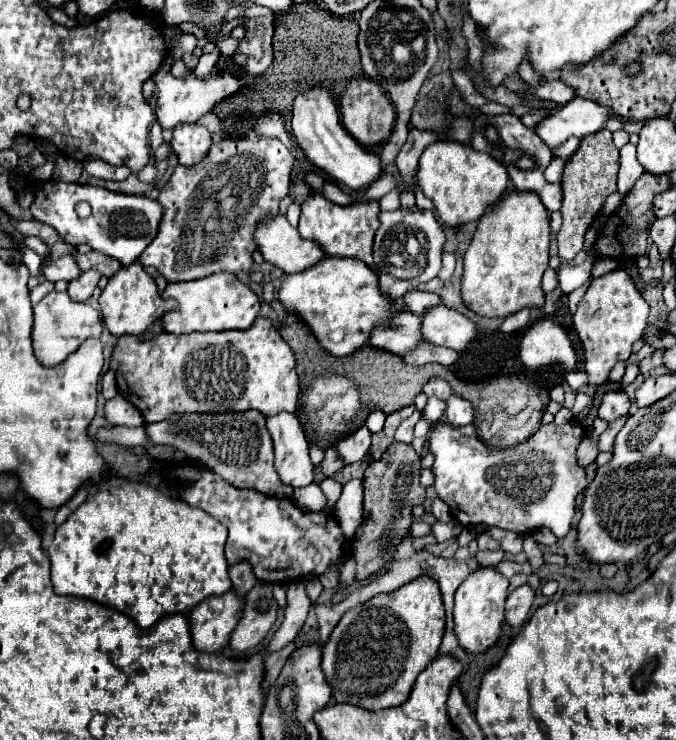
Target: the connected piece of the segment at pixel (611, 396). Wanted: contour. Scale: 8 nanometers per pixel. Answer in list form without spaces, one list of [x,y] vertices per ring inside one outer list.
[[[608,391],[604,393],[604,399],[598,409],[598,417],[604,421],[614,421],[620,415],[626,415],[630,409],[628,395],[624,391]]]

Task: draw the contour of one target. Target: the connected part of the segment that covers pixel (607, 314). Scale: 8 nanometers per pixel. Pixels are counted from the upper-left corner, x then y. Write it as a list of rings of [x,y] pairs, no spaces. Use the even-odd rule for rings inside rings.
[[[624,269],[610,271],[590,281],[590,287],[574,315],[574,329],[584,345],[584,371],[588,373],[588,383],[604,383],[610,369],[618,361],[626,361],[630,357],[634,341],[642,337],[648,325],[648,313],[648,303]]]

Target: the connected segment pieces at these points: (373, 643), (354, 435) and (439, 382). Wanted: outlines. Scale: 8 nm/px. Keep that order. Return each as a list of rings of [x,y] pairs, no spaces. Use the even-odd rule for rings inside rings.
[[[418,577],[416,581],[410,581],[408,585],[402,585],[400,589],[388,595],[376,595],[364,605],[350,609],[340,619],[340,623],[336,625],[328,643],[322,649],[322,669],[326,673],[326,681],[332,687],[332,697],[338,703],[360,705],[372,711],[402,705],[408,699],[418,673],[436,657],[438,647],[442,643],[444,625],[446,615],[442,595],[436,581],[432,581],[430,577]]]
[[[362,425],[360,429],[348,433],[348,437],[344,437],[344,441],[336,441],[336,445],[332,445],[332,449],[338,451],[344,465],[358,463],[370,449],[370,431],[368,431],[368,427]]]
[[[430,379],[426,385],[424,385],[424,393],[428,397],[436,397],[436,399],[442,399],[446,401],[450,395],[452,395],[452,387],[444,381],[444,379]]]

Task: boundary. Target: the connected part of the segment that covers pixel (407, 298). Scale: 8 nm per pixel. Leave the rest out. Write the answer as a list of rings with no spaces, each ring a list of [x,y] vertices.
[[[410,291],[404,295],[404,305],[408,311],[412,311],[416,315],[424,315],[426,309],[432,309],[432,305],[442,305],[442,299],[436,293]]]

